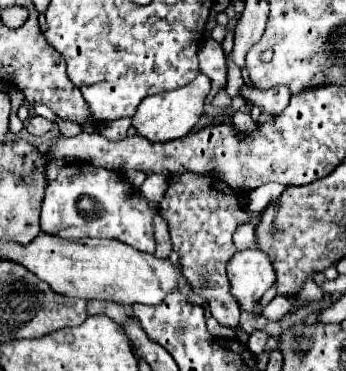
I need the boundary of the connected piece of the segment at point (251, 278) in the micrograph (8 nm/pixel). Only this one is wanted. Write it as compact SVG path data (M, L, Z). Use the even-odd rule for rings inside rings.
M258 249L238 251L228 263L230 293L242 311L254 311L262 295L276 283L276 273L268 255Z

